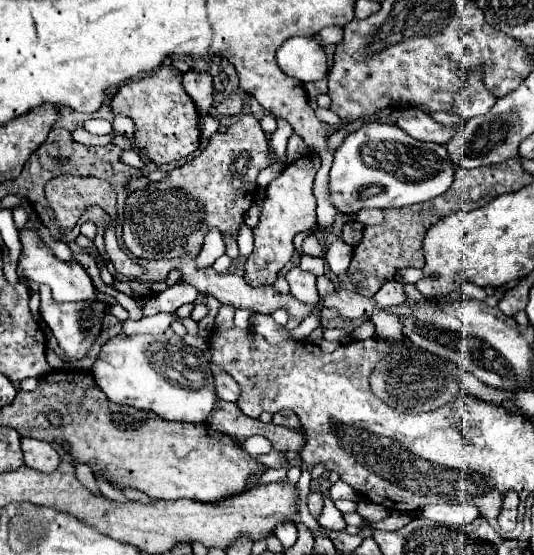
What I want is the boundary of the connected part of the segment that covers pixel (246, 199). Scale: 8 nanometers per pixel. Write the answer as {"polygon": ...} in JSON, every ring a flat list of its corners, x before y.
{"polygon":[[242,115,236,123,232,123,224,133,216,133,210,137,208,147,194,157,192,161,174,167,162,181,150,183,146,189,132,191,126,199,124,207,124,245,136,255,144,259,180,259,186,253,198,255,206,233,214,227,222,235,238,237,240,227,244,225,244,213,254,203,256,195,256,177,258,173,272,163,268,139,254,115]]}

